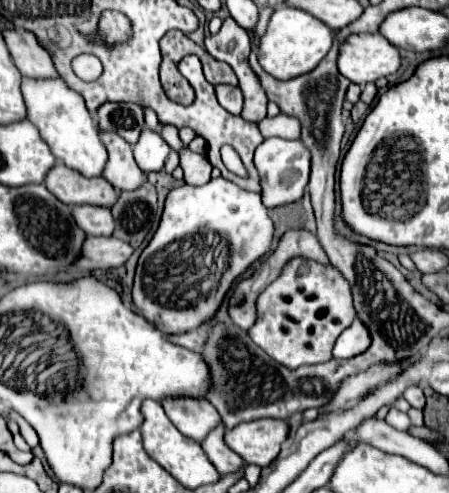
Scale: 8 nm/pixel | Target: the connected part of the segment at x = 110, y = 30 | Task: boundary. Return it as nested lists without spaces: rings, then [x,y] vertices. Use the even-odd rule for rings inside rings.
[[[108,10],[100,17],[100,33],[108,43],[128,41],[132,36],[130,21],[122,13]]]

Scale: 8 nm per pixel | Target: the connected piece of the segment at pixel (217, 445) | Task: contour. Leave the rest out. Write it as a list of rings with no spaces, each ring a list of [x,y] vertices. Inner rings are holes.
[[[214,429],[214,433],[210,433],[210,437],[206,437],[206,441],[202,443],[202,449],[206,451],[208,459],[218,469],[220,475],[238,473],[240,469],[246,467],[246,463],[242,457],[238,457],[234,451],[228,449],[228,445],[222,441],[222,435],[224,429]]]

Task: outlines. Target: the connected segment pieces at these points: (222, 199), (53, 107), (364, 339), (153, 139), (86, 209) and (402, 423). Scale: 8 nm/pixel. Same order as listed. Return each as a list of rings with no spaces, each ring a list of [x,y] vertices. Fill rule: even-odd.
[[[224,177],[210,179],[206,185],[182,185],[168,193],[162,221],[148,247],[138,259],[138,269],[132,287],[132,299],[138,311],[154,323],[166,337],[188,333],[202,327],[216,317],[232,283],[252,267],[254,261],[272,253],[270,243],[274,237],[274,223],[262,197],[254,191],[242,189]]]
[[[22,77],[22,95],[28,107],[28,119],[38,127],[44,141],[48,141],[52,153],[70,169],[76,169],[84,177],[102,177],[108,161],[106,147],[100,139],[100,131],[84,99],[72,91],[62,79],[60,81],[30,81]]]
[[[356,319],[336,339],[332,355],[334,355],[334,359],[350,359],[350,357],[356,357],[356,355],[364,353],[368,349],[368,345],[370,345],[370,337],[366,333],[366,327],[362,325],[362,321]]]
[[[144,129],[138,143],[134,145],[134,159],[144,173],[160,171],[164,167],[168,153],[170,153],[168,143],[150,129]]]
[[[80,205],[74,207],[74,219],[78,221],[78,227],[84,229],[88,235],[104,235],[110,237],[114,233],[114,217],[112,211],[106,207],[94,207],[94,205]]]
[[[390,407],[388,415],[386,415],[386,423],[388,423],[388,425],[392,425],[394,429],[398,429],[398,431],[408,431],[408,429],[412,427],[410,417],[408,417],[406,413],[398,411],[396,407]]]

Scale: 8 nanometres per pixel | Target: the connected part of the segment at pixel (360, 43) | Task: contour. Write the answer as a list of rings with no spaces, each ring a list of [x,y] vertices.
[[[362,33],[362,35],[350,35],[348,41],[344,41],[342,49],[340,49],[340,57],[338,57],[338,69],[344,77],[348,77],[352,83],[356,85],[366,85],[366,83],[374,83],[380,77],[388,77],[392,73],[396,73],[402,65],[402,57],[400,51],[386,41],[386,37],[382,35],[370,35],[370,33]]]

